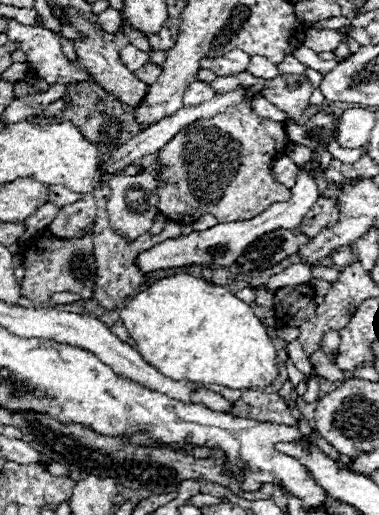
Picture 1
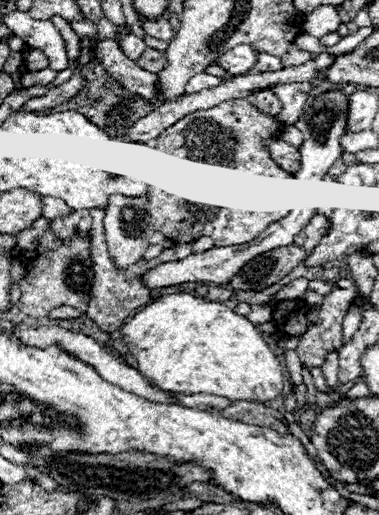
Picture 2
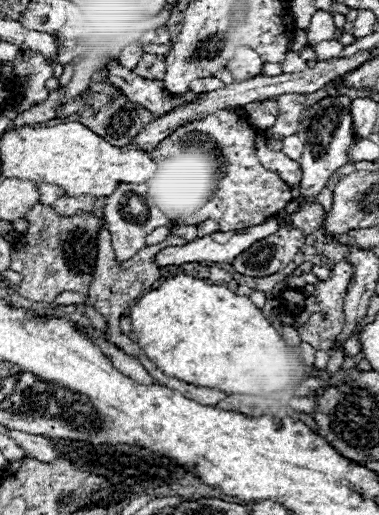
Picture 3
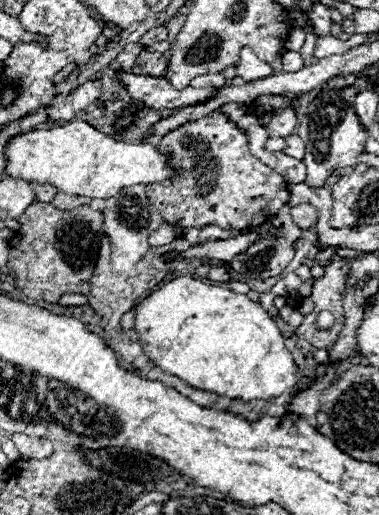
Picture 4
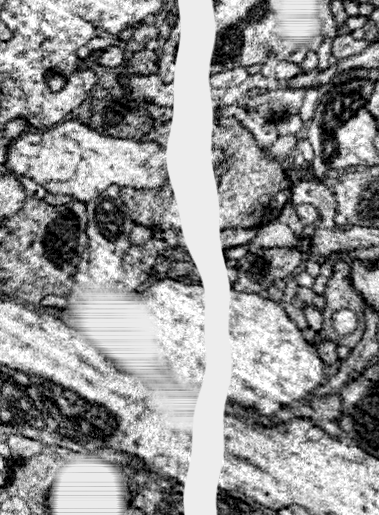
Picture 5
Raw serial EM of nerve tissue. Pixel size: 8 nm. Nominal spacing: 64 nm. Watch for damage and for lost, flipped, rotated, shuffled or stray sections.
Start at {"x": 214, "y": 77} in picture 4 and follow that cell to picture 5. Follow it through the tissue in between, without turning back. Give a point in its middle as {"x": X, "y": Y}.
{"x": 234, "y": 77}

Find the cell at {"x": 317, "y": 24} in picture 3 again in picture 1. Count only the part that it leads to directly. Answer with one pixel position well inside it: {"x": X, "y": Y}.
{"x": 321, "y": 41}

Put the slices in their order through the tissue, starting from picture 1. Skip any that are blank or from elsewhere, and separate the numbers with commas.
1, 2, 3, 4, 5

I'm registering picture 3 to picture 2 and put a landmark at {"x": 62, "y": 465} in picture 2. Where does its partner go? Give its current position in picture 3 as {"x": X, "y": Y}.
{"x": 66, "y": 445}

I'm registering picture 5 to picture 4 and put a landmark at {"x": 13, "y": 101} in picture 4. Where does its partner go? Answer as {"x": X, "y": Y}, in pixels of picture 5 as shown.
{"x": 1, "y": 101}

